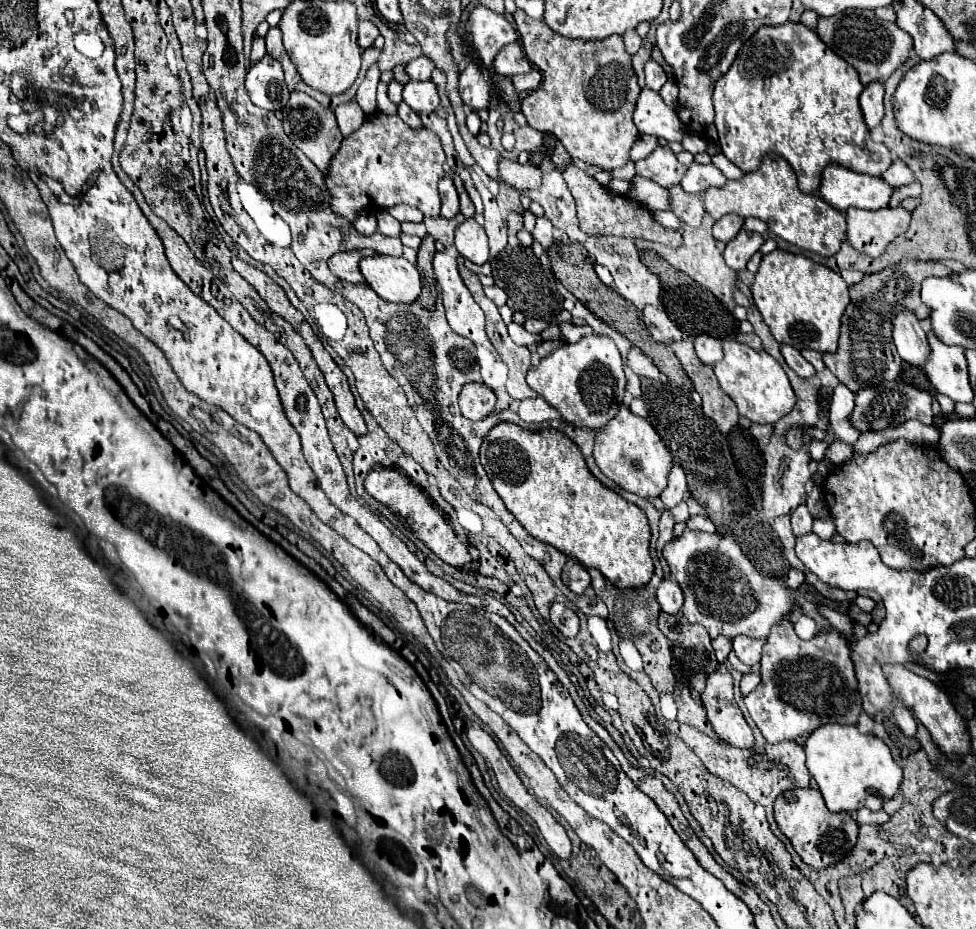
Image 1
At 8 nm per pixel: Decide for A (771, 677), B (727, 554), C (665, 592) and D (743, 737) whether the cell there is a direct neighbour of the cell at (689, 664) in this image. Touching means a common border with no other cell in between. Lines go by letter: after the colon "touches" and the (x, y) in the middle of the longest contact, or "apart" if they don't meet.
A: apart
B: touches (696, 624)
C: touches (670, 613)
D: touches (707, 679)

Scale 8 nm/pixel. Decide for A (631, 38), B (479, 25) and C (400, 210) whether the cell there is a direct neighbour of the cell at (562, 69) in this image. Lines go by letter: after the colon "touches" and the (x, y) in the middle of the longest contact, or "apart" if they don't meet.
A: touches (625, 47)
B: touches (517, 33)
C: apart

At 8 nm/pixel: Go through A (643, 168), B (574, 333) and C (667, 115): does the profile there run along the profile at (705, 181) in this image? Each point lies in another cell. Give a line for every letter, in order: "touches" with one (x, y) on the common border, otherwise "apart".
A: touches (683, 175)
B: apart
C: apart

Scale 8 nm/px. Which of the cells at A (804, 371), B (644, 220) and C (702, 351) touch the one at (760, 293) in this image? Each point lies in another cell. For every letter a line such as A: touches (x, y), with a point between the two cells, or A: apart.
A: touches (792, 346)
B: apart
C: apart

